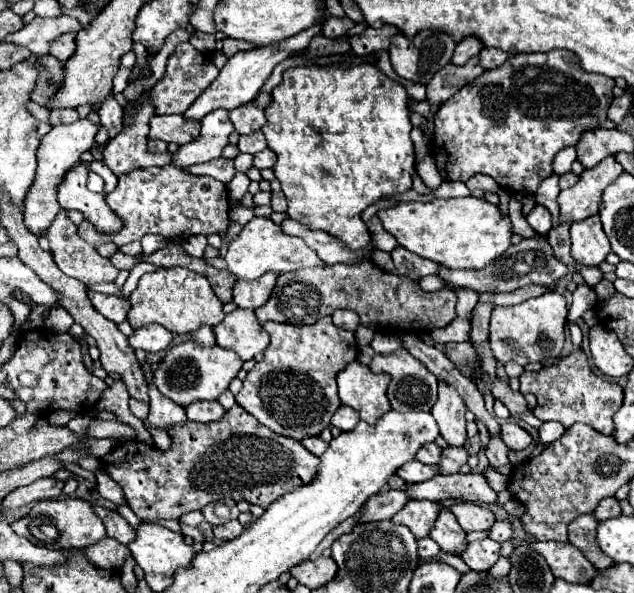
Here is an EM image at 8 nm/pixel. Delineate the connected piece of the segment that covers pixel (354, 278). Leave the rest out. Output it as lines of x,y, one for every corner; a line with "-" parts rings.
370,261
360,265
308,267
280,275
272,297
264,307
256,309
256,317
262,323
280,321
294,325
312,325
320,317
332,315
336,309
356,311
360,323
376,333
426,333
452,323
452,319
456,317
456,293
446,287
434,293
426,293
410,277
384,273

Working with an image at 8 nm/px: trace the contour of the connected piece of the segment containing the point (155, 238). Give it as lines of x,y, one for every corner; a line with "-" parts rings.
146,235
146,237
142,237
142,247
144,247
142,253
150,255
162,247
162,237
160,235

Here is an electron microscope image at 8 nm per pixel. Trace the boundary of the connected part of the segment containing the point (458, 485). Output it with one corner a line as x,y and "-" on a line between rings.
456,473
456,475
436,475
430,481
408,485
412,499
430,499
430,501
472,501
472,503
494,503
496,491
488,485
486,477
476,473

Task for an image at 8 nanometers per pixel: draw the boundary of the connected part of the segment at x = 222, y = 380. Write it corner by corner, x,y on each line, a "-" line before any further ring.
184,341
166,351
160,367
154,371
154,385
162,395
186,407
194,401
218,399
218,395
228,389
230,381
242,369
242,363
244,361
238,357
238,353
232,353
230,349
224,349
220,345
204,347
196,341

